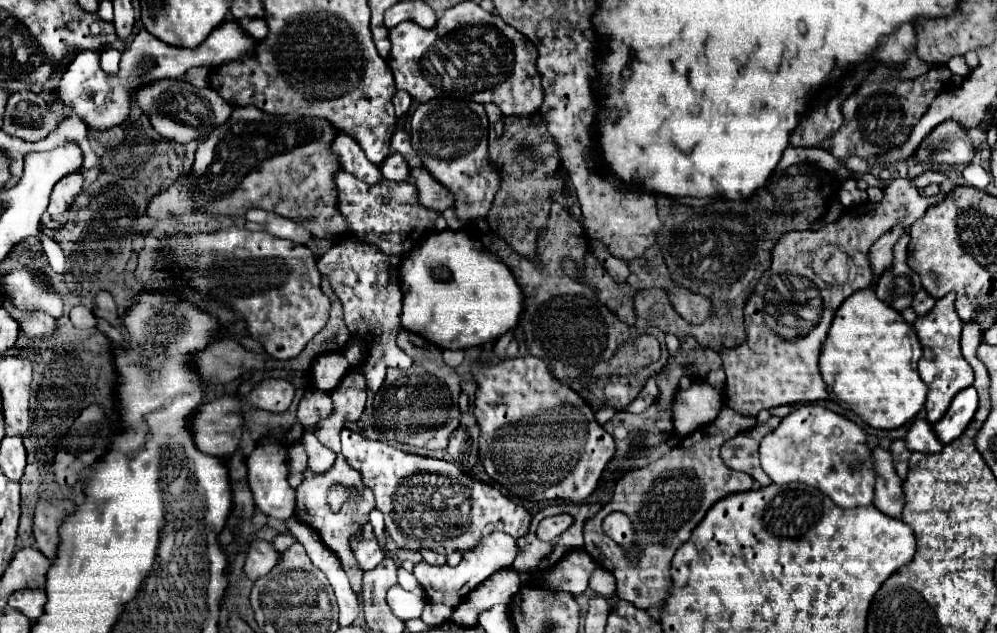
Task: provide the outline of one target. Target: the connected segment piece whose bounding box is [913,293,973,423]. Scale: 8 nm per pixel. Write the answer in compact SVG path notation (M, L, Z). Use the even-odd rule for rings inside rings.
M955 293L941 297L937 301L937 305L931 309L931 313L917 317L915 323L913 323L917 335L923 343L923 357L919 361L919 375L929 387L925 409L927 409L927 419L931 423L937 423L945 415L951 399L961 389L965 389L973 383L973 369L961 355L961 345L959 345L961 325L963 323L959 319L957 311L955 311Z

